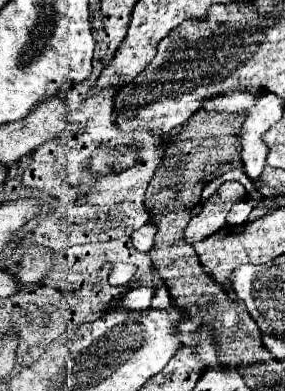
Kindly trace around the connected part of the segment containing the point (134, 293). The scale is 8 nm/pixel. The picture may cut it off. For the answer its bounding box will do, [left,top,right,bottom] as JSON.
[117,287,155,311]

